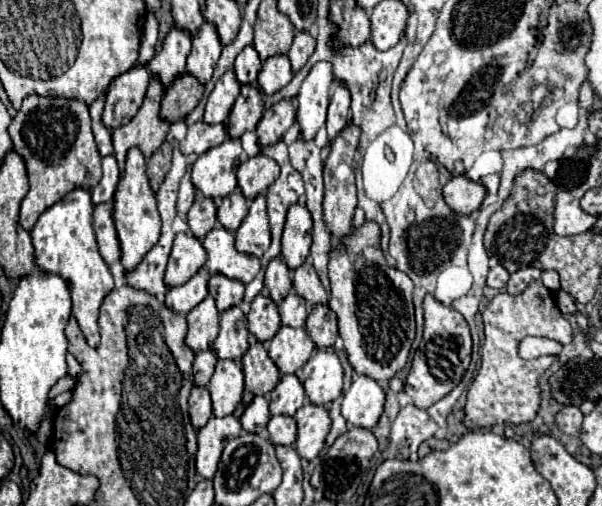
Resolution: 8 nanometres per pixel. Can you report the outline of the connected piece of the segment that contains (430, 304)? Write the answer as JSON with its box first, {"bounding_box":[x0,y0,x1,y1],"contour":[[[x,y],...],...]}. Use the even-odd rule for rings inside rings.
{"bounding_box":[404,294,472,410],"contour":[[[426,294],[424,340],[414,354],[410,374],[404,382],[404,392],[412,398],[414,406],[426,410],[432,404],[436,404],[440,398],[444,398],[448,392],[452,392],[460,384],[464,372],[470,366],[470,354],[472,354],[472,336],[464,316],[456,312],[452,306],[438,302],[432,294]]]}

